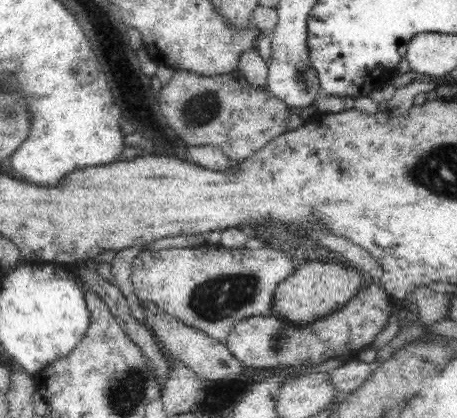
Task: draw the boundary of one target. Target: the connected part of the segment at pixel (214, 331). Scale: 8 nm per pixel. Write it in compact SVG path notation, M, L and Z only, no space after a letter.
M202 244L199 248L171 248L160 252L145 252L137 255L131 264L131 285L137 305L134 307L143 316L149 307L157 307L181 324L205 333L209 338L225 342L231 329L239 321L254 317L271 317L275 287L294 272L293 262L284 254L271 248L249 251L243 248L229 249L217 244Z

